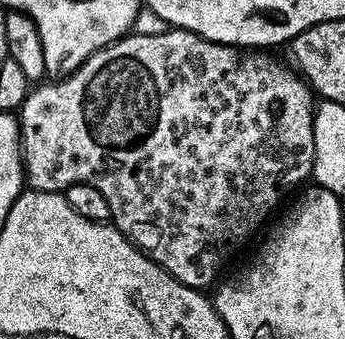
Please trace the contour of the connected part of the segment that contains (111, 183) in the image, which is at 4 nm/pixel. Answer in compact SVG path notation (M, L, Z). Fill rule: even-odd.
M169 30L157 36L125 36L123 40L90 57L73 76L59 82L41 83L28 93L28 100L18 116L22 129L27 187L33 192L64 194L75 184L94 186L94 190L98 190L98 194L102 194L102 198L106 198L110 206L111 223L135 248L139 248L159 268L169 272L186 287L197 290L208 290L208 287L211 289L221 279L220 271L228 260L228 252L235 250L236 243L244 244L251 236L258 235L260 227L271 218L276 204L282 203L291 194L295 184L300 184L312 176L312 163L316 160L317 105L312 104L314 93L303 76L293 71L287 63L279 64L272 56L275 55L265 54L260 50L245 55L241 49L232 48L229 44L215 44L201 36L195 36L193 32L179 30Z

